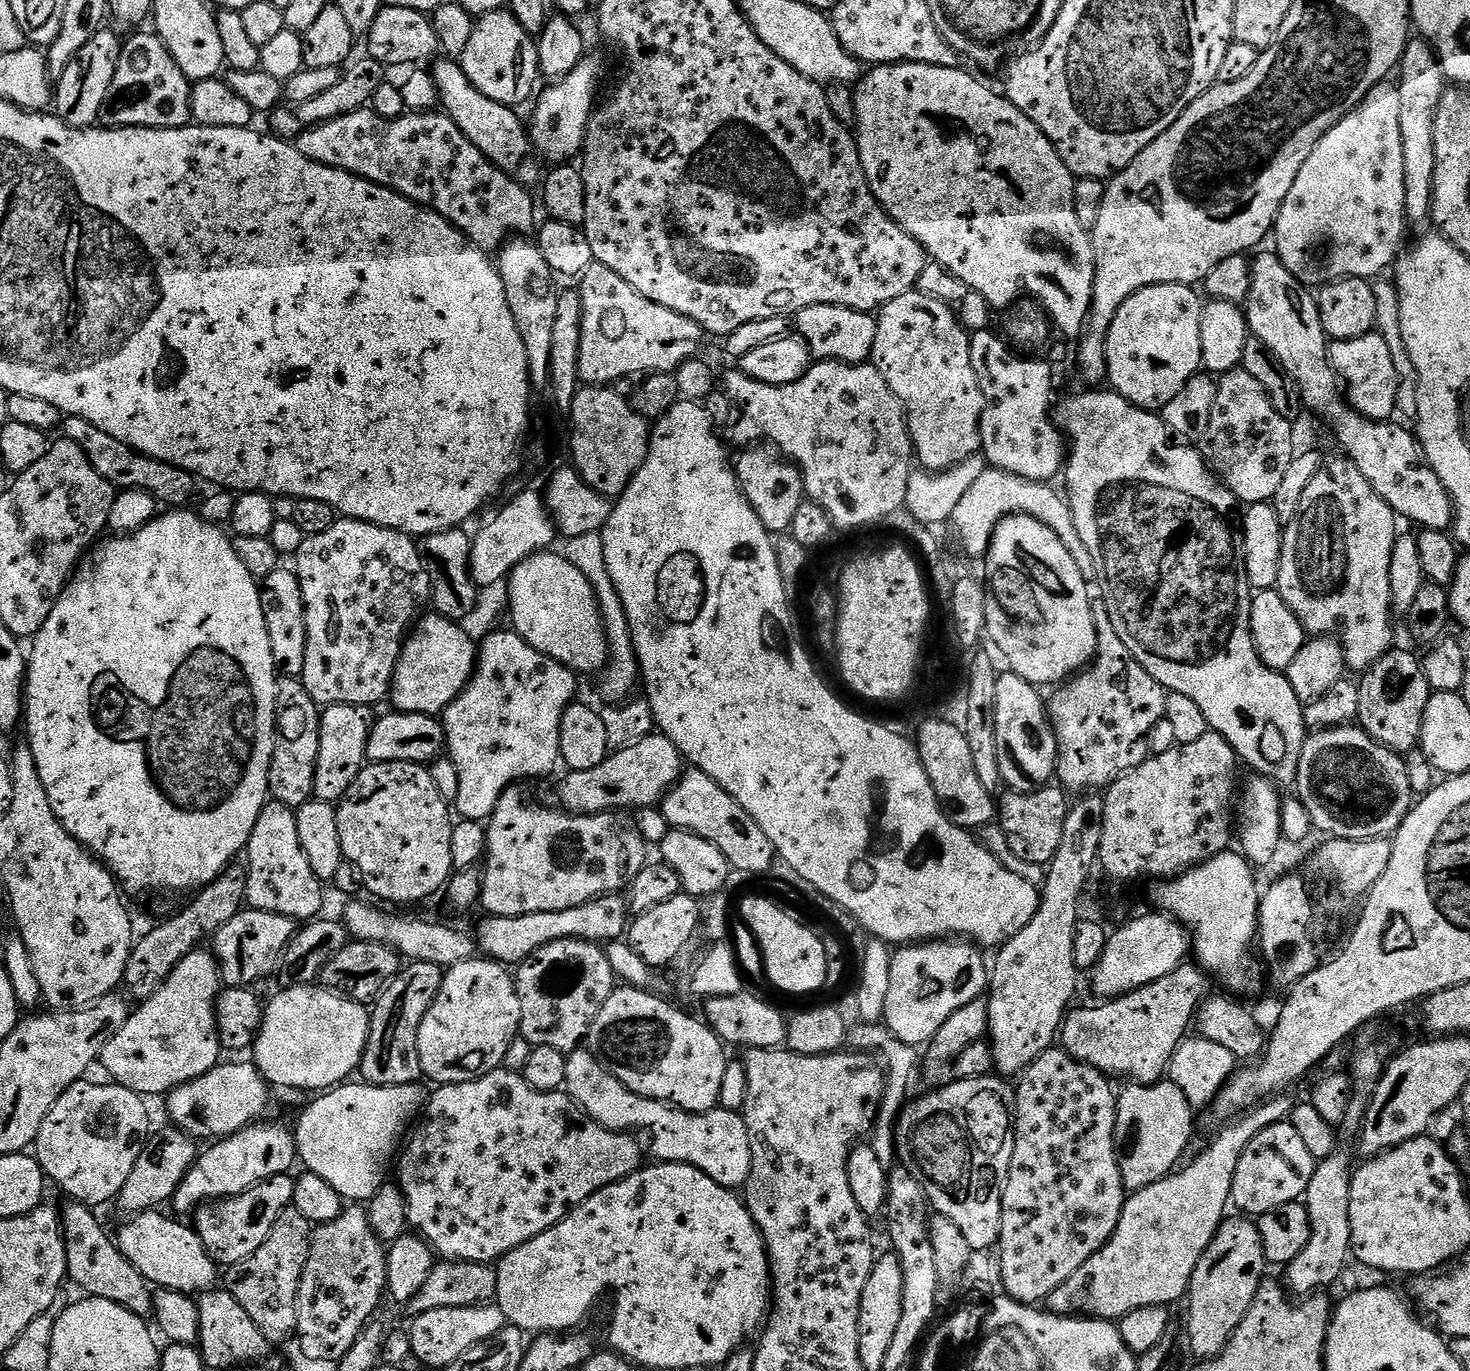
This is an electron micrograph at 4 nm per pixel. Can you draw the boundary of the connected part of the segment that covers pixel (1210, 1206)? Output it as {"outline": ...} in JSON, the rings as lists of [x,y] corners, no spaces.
{"outline":[[[1277,1094],[1248,1109],[1246,1114],[1225,1123],[1208,1148],[1202,1149],[1192,1161],[1189,1159],[1172,1175],[1131,1193],[1106,1246],[1048,1296],[1047,1311],[1057,1316],[1100,1317],[1118,1322],[1130,1310],[1142,1306],[1173,1306],[1179,1300],[1181,1303],[1187,1297],[1190,1278],[1202,1254],[1214,1242],[1221,1222],[1229,1215],[1232,1175],[1238,1170],[1246,1146],[1262,1130],[1285,1123],[1293,1107],[1294,1100],[1288,1094]]]}

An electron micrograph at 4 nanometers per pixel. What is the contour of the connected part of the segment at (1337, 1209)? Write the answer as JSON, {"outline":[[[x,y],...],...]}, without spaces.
{"outline":[[[1337,1150],[1333,1152],[1330,1158],[1326,1158],[1325,1160],[1319,1161],[1316,1165],[1316,1169],[1314,1170],[1314,1174],[1310,1178],[1310,1186],[1304,1192],[1302,1197],[1302,1203],[1305,1208],[1308,1209],[1308,1217],[1310,1218],[1310,1242],[1306,1242],[1306,1246],[1302,1246],[1302,1254],[1298,1254],[1295,1258],[1292,1259],[1286,1265],[1286,1272],[1288,1272],[1288,1280],[1286,1279],[1286,1287],[1291,1293],[1293,1297],[1296,1298],[1307,1298],[1313,1294],[1323,1293],[1324,1288],[1328,1288],[1332,1283],[1335,1282],[1336,1279],[1339,1278],[1340,1275],[1344,1272],[1344,1267],[1347,1266],[1348,1260],[1350,1264],[1350,1257],[1352,1256],[1352,1231],[1350,1230],[1350,1186],[1352,1185],[1352,1174],[1354,1171],[1354,1163],[1352,1164],[1352,1160],[1347,1156],[1343,1150]]]}

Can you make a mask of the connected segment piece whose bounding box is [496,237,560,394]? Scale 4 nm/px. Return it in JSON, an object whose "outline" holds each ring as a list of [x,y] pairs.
{"outline":[[[513,237],[499,249],[496,265],[506,290],[510,312],[518,334],[526,348],[528,380],[535,393],[549,391],[551,334],[554,331],[555,315],[558,311],[559,291],[556,288],[556,275],[552,272],[537,245],[525,237]]]}

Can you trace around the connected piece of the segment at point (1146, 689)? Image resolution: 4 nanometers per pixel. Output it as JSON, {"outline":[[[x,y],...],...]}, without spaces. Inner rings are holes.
{"outline":[[[1103,602],[1093,603],[1092,613],[1096,619],[1098,645],[1095,660],[1079,674],[1059,685],[1053,691],[1056,693],[1052,700],[1050,696],[1046,704],[1048,720],[1052,723],[1056,744],[1060,747],[1055,779],[1072,794],[1092,794],[1104,790],[1100,788],[1111,789],[1121,776],[1148,759],[1150,749],[1147,736],[1155,730],[1156,723],[1164,720],[1166,710],[1166,689],[1136,661],[1134,654],[1130,654],[1126,642],[1118,638],[1118,630],[1114,630],[1114,622],[1110,622],[1108,607]]]}

